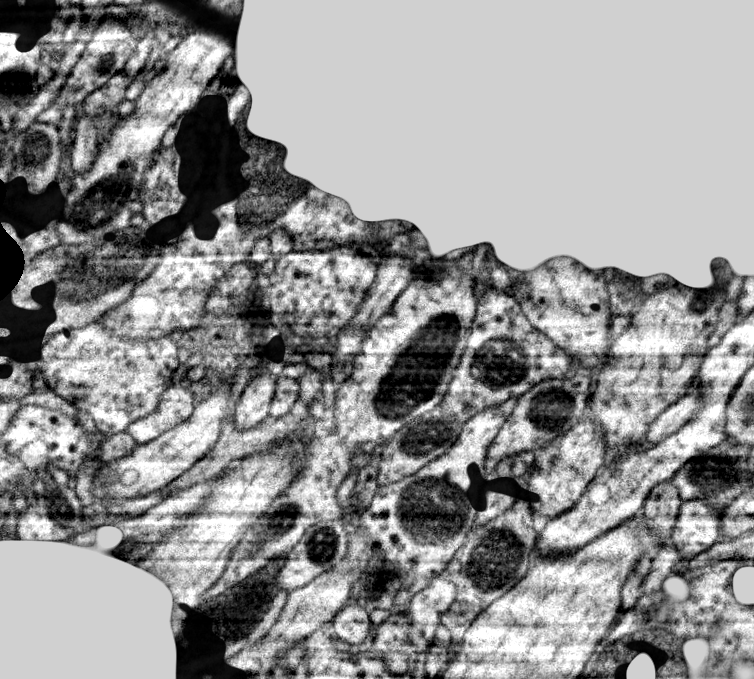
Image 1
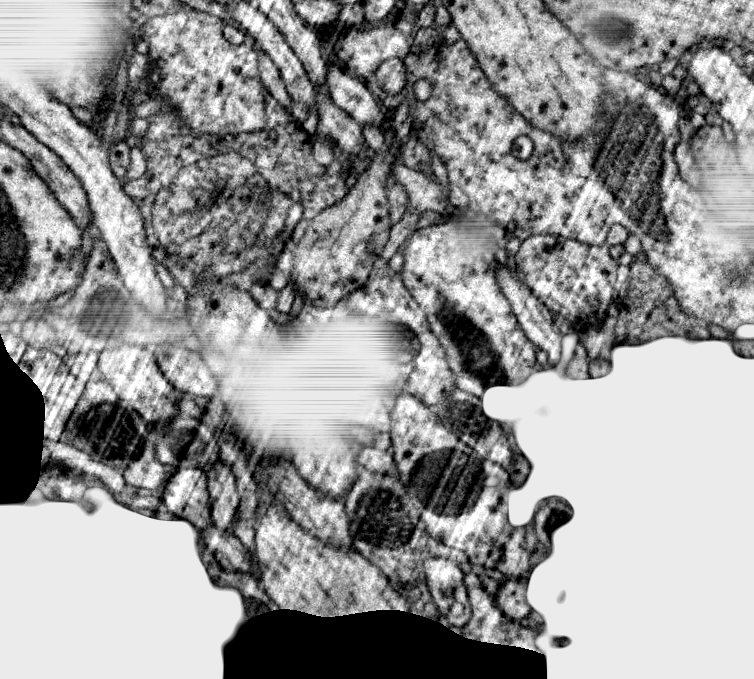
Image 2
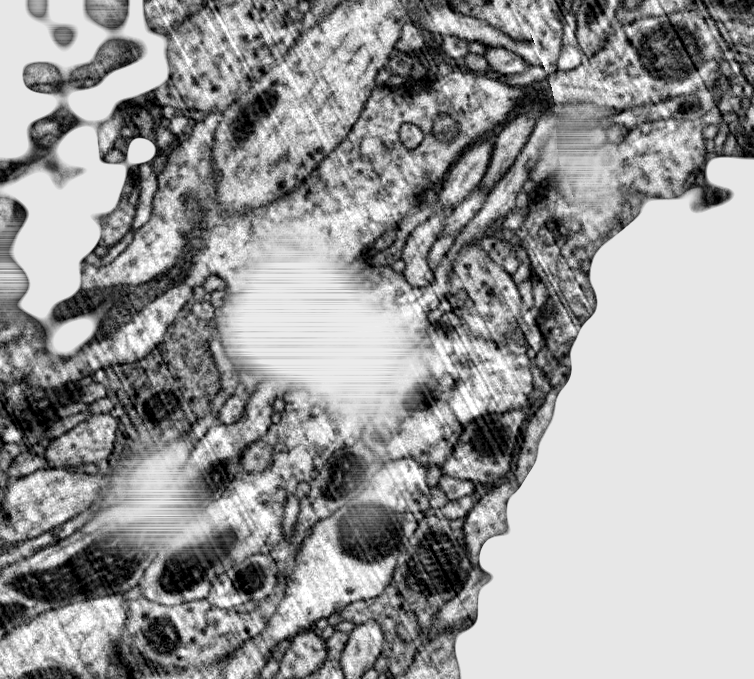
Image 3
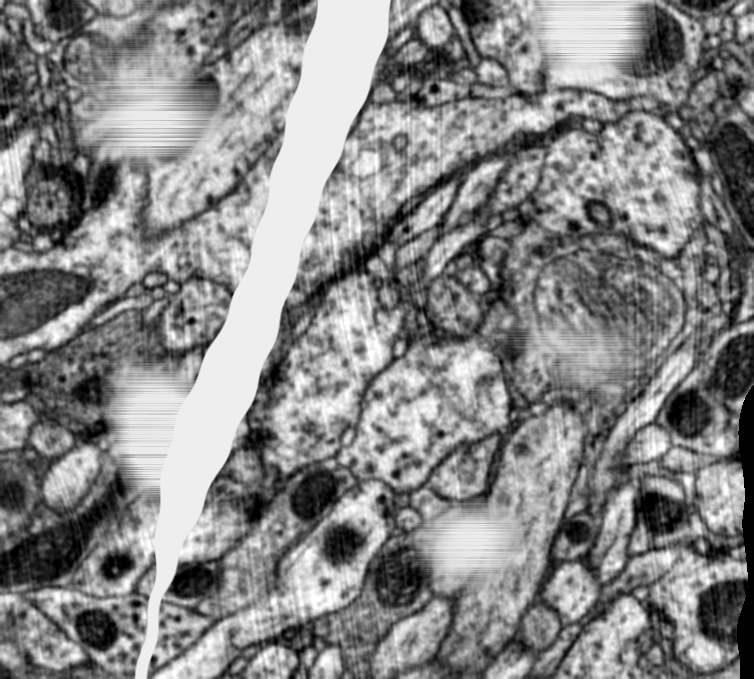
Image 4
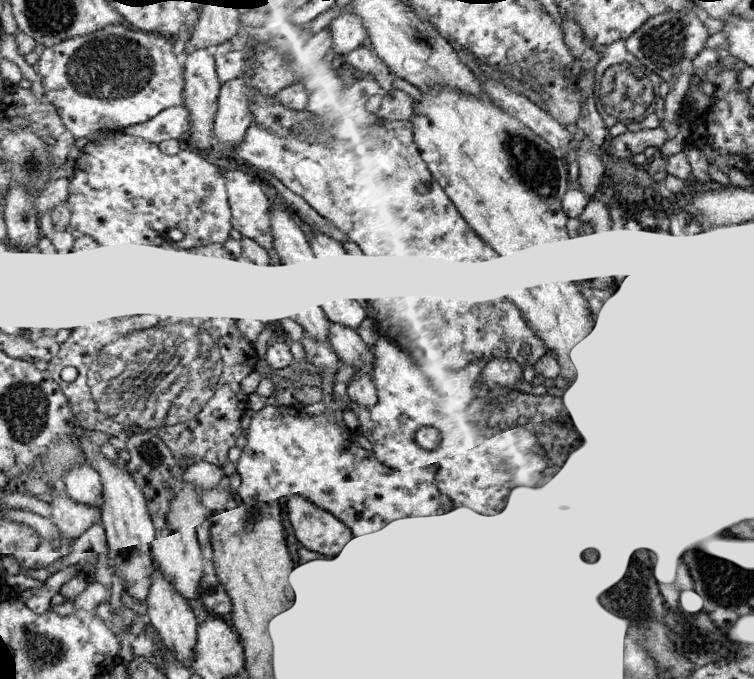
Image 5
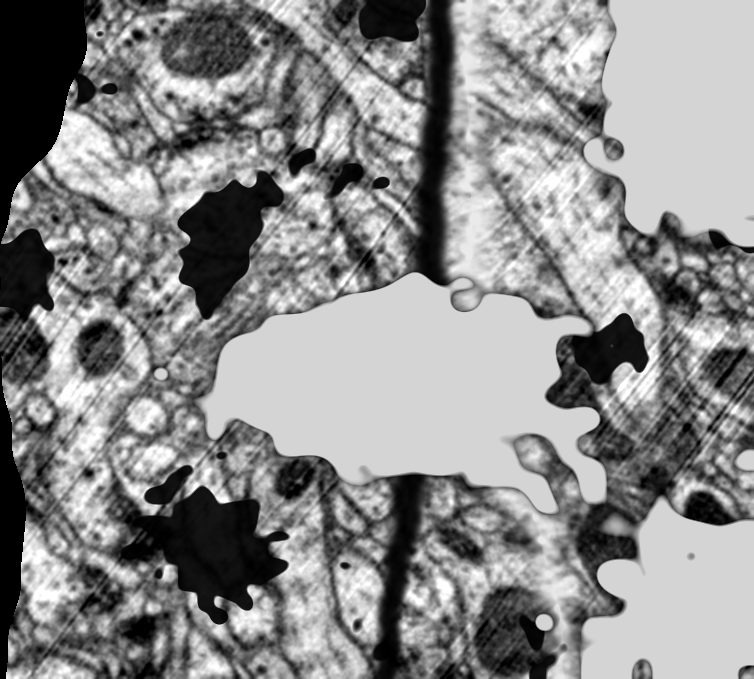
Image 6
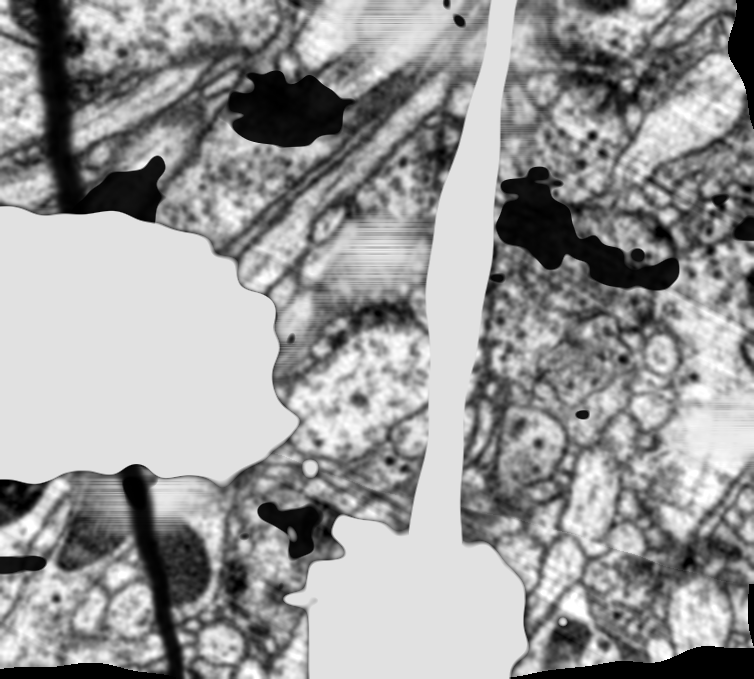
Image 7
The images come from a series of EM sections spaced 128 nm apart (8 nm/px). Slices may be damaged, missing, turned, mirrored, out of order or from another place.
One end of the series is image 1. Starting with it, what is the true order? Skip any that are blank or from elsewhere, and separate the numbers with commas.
1, 2, 3, 4, 5, 6, 7

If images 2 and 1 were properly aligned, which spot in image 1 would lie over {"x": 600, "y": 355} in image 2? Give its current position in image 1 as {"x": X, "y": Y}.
{"x": 283, "y": 373}

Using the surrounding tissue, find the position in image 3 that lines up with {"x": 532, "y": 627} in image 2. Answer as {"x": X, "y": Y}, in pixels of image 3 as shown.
{"x": 285, "y": 674}

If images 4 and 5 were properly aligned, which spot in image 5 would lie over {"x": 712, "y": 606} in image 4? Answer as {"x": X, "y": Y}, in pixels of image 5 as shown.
{"x": 56, "y": 657}

